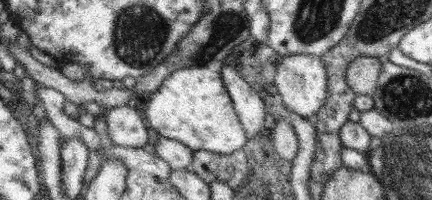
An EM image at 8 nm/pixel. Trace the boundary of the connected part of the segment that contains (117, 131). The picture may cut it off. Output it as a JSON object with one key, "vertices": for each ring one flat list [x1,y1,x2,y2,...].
{"vertices":[[128,104,112,107,106,113,107,132,114,145,149,148,153,134,140,111]]}

